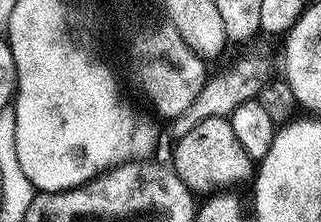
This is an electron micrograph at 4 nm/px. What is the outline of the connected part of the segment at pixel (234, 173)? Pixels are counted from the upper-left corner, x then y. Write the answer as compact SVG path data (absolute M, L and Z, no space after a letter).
M228 117L205 118L197 122L185 137L174 141L174 172L191 193L219 194L231 190L234 184L243 184L252 179L253 161L245 150L241 150L241 142L233 134Z

